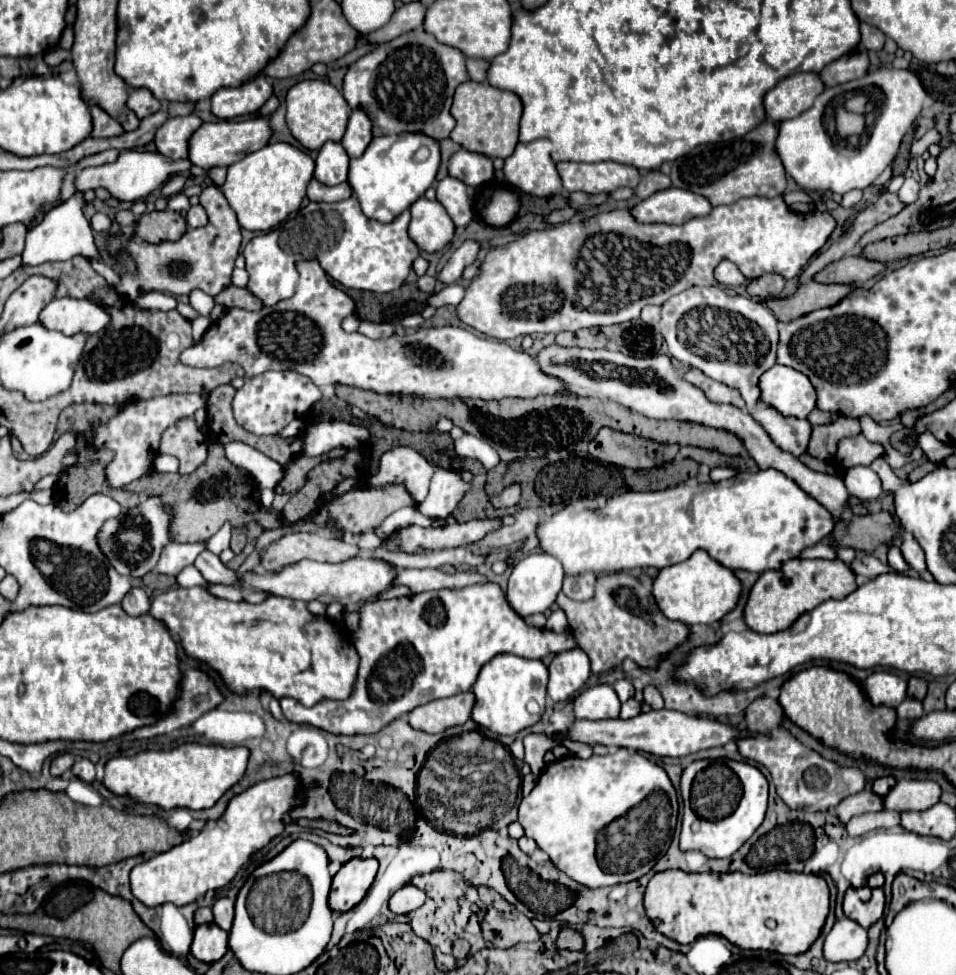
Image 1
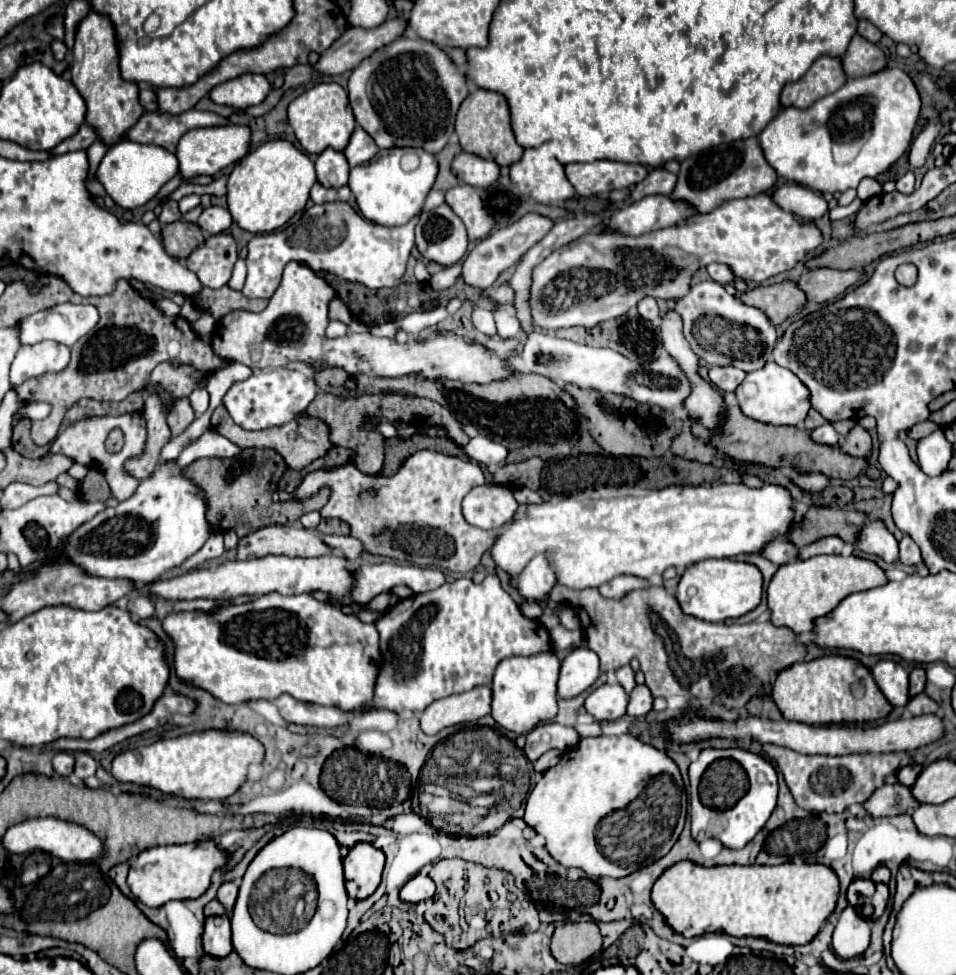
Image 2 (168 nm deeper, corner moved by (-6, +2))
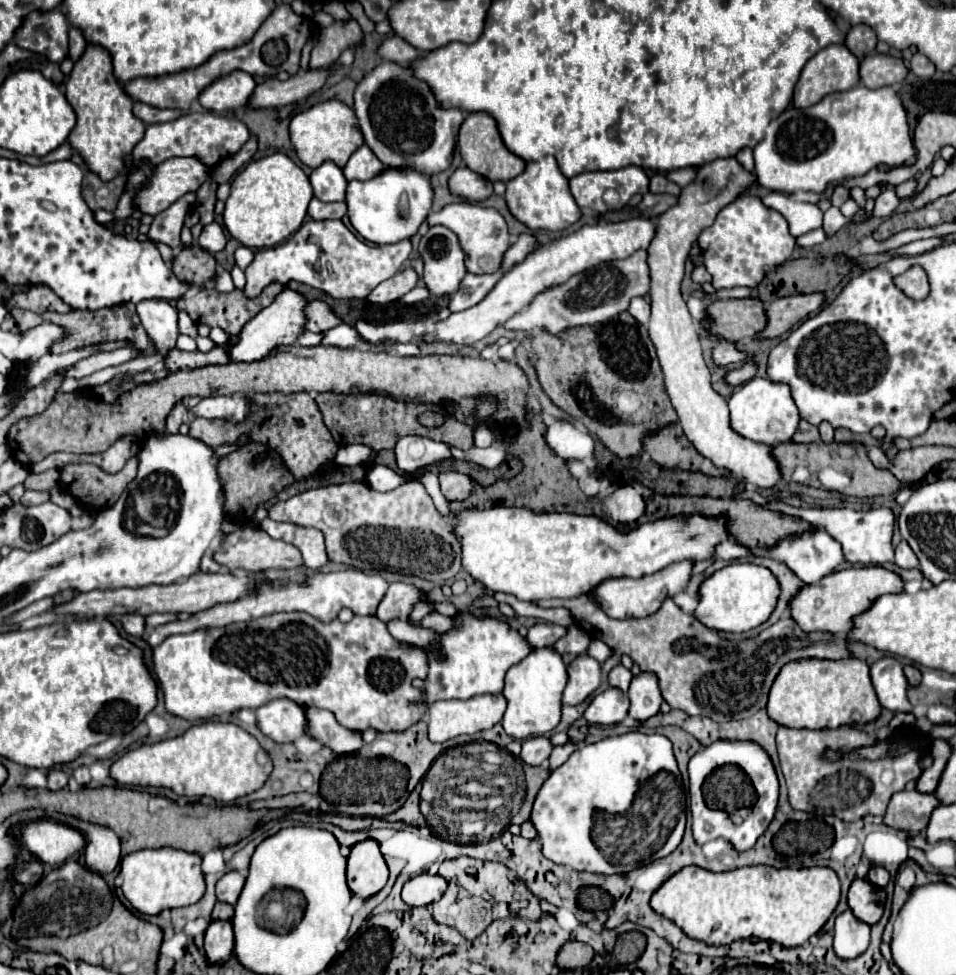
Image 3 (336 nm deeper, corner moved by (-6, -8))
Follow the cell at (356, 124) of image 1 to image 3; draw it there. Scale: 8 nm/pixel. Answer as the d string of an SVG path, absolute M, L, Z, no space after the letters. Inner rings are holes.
M362 145L358 151L352 153L350 161L346 163L344 167L344 177L348 181L366 181L366 179L372 179L374 175L382 173L384 171L384 165L382 161L370 151L368 145Z

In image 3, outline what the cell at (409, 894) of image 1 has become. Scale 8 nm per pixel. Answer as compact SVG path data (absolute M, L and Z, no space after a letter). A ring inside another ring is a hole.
M420 873L404 883L402 899L410 907L422 907L438 901L446 891L446 879L440 875Z

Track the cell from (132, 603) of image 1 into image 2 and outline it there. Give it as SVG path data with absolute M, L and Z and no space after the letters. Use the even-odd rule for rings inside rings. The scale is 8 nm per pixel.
M136 593L132 595L132 599L128 601L128 611L138 617L138 619L146 619L146 617L152 617L154 615L154 603L148 595L142 595L142 593Z

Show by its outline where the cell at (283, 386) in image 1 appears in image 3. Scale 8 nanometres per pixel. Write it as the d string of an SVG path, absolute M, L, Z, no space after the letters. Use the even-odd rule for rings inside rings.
M244 395L236 397L206 397L200 399L196 407L188 409L194 417L206 417L206 419L234 419L234 423L240 423L250 413L250 401Z

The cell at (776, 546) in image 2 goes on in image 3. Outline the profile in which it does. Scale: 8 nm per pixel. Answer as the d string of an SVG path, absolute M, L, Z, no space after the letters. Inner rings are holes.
M728 539L728 541L722 541L714 547L714 555L720 557L720 559L726 559L726 561L732 561L732 559L738 559L738 557L748 557L750 553L748 553L746 547Z

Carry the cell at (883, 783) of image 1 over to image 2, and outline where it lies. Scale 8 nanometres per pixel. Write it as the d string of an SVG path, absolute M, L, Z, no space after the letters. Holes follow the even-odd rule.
M908 765L908 767L898 769L896 779L898 779L898 783L902 783L902 785L910 787L910 785L916 781L916 777L918 777L918 773L920 773L920 771L922 771L922 767L920 767L920 765Z

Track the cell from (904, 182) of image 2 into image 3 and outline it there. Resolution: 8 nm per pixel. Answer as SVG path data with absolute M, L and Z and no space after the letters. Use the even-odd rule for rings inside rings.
M888 187L880 193L880 197L876 199L876 205L874 205L874 217L888 217L894 213L894 209L898 207L900 199L894 195L894 189Z

